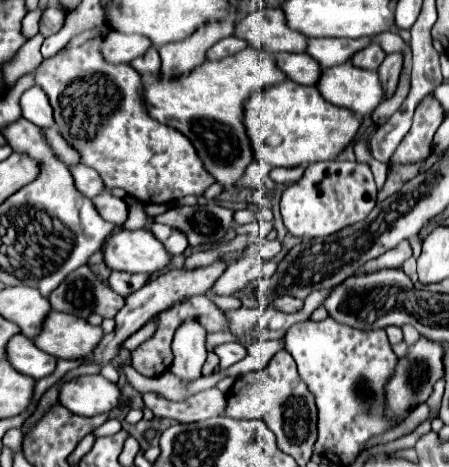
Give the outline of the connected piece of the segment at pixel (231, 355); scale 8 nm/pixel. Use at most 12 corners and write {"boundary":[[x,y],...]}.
{"boundary":[[238,342],[222,344],[214,352],[222,362],[220,370],[230,368],[246,356]]}

